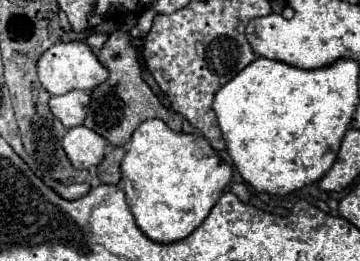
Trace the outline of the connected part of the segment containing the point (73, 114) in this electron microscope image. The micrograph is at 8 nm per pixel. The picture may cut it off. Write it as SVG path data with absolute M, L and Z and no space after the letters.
M68 91L58 97L50 97L50 109L52 113L64 123L64 127L76 127L84 123L84 117L88 113L90 95L84 91Z

